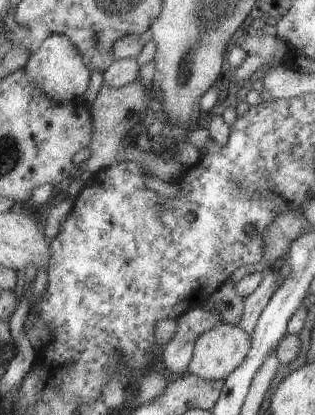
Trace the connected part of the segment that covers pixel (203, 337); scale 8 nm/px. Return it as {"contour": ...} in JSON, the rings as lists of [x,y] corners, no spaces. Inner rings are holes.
{"contour":[[[220,323],[208,331],[204,331],[194,341],[191,361],[187,372],[208,381],[223,381],[246,358],[251,347],[248,333],[236,325]]]}

